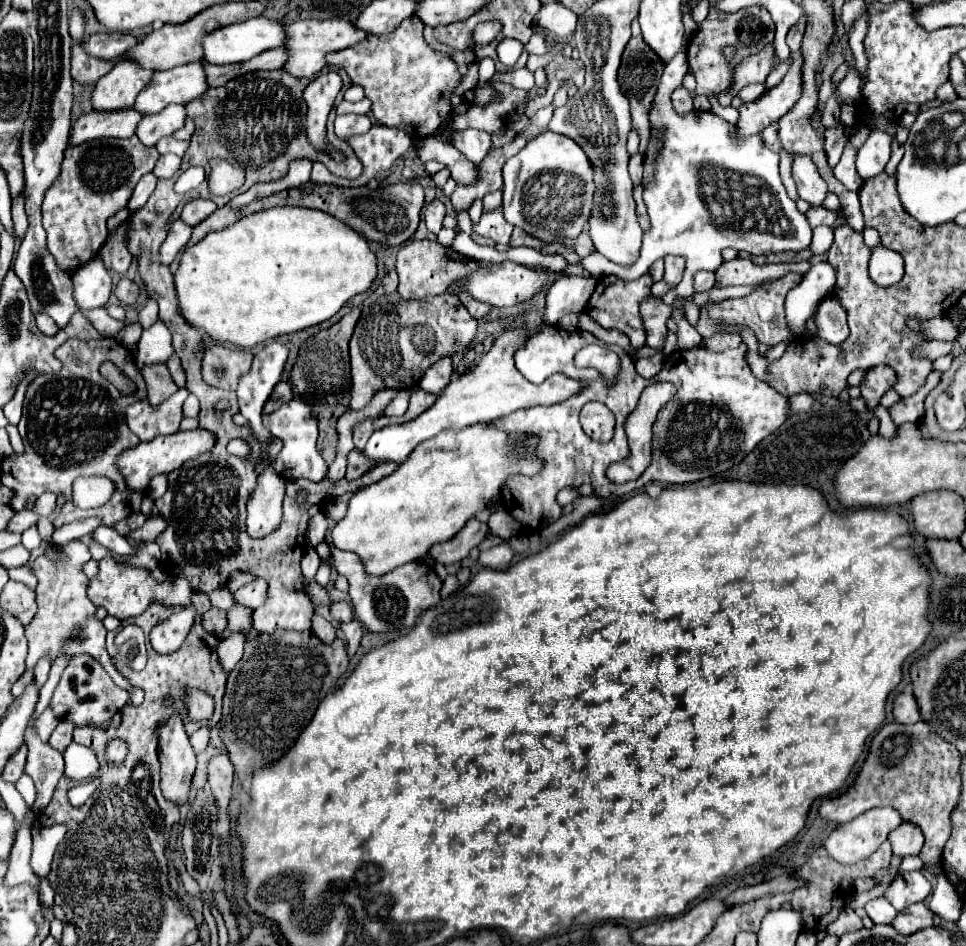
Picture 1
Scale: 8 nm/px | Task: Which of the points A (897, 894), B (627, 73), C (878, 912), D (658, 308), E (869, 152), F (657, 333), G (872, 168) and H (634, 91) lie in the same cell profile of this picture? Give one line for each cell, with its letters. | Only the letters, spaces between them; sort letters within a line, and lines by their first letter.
A
B H
C
D F
E G

